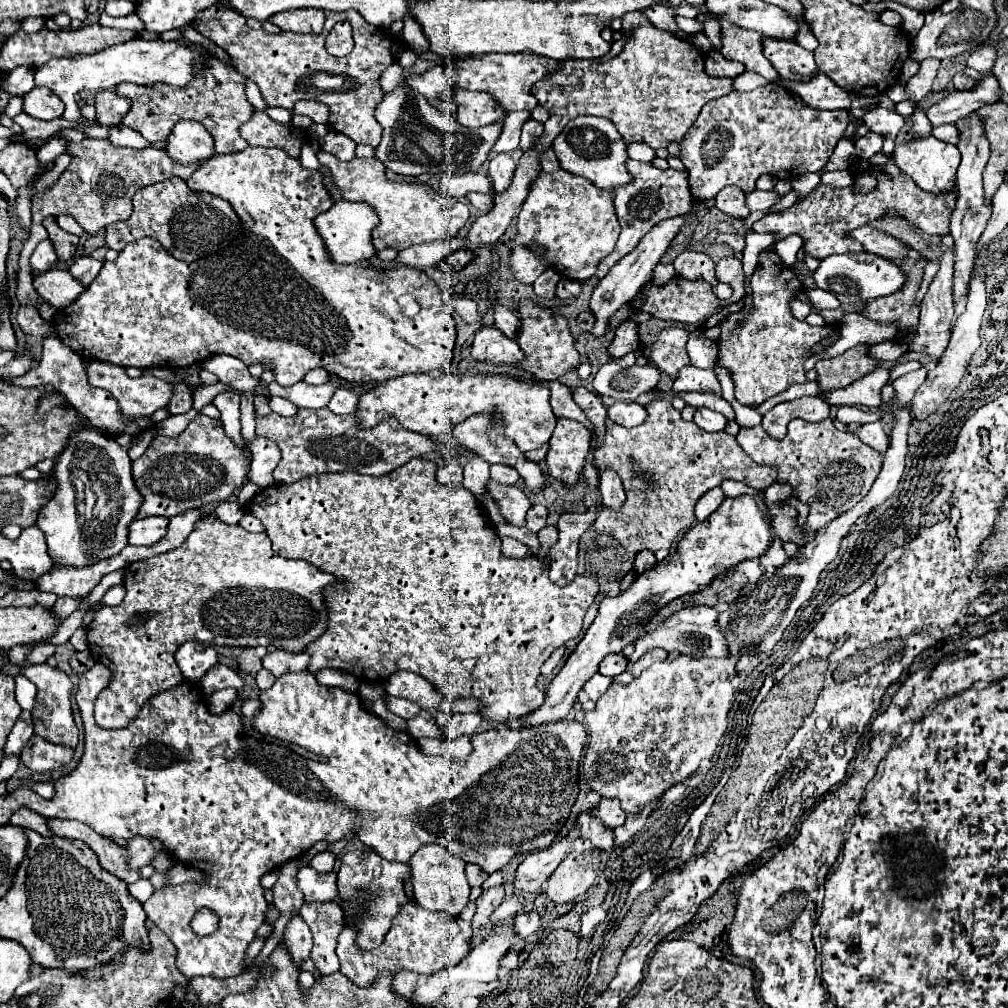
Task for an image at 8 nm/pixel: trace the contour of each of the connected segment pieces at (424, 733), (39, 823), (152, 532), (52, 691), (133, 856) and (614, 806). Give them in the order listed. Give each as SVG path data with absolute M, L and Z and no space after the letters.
M422 710L416 718L412 718L412 722L408 720L408 732L418 740L418 738L428 737L444 740L444 736L436 726L435 717L432 712Z
M18 808L18 812L14 812L14 814L10 816L10 824L36 830L36 832L40 832L42 836L52 834L50 828L48 828L48 824L46 824L46 820L44 820L40 814L32 812L30 808Z
M150 516L142 520L134 520L130 524L128 542L134 546L152 546L166 536L168 518L164 516Z
M22 644L16 648L8 650L8 658L12 664L16 664L20 668L20 672L30 678L36 686L38 686L38 694L36 694L36 704L32 710L32 718L34 718L34 734L56 742L56 744L64 744L64 746L76 746L78 744L78 728L74 724L74 716L72 716L72 706L70 706L70 694L72 694L72 682L68 678L66 672L62 672L60 668L52 668L46 662L44 664L28 664L28 654L32 652L34 644Z
M132 836L132 840L126 840L126 852L128 852L128 868L134 870L150 864L150 860L156 854L150 840L144 836Z
M602 798L592 810L590 810L592 816L598 816L604 826L608 828L618 828L624 824L624 818L626 818L626 812L620 808L618 800L612 800L612 798Z

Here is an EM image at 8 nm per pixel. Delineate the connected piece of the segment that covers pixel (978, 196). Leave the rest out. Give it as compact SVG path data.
M970 114L962 120L956 122L958 132L960 132L960 142L956 144L960 154L962 154L962 162L958 166L958 176L956 176L956 210L952 214L950 220L950 234L954 238L954 246L956 246L956 264L954 264L954 302L958 304L960 300L966 298L968 294L968 280L972 274L972 266L974 266L974 244L980 238L980 234L986 228L986 222L992 214L992 208L984 204L984 192L982 192L982 172L984 166L988 162L990 156L990 144L984 136L984 128L982 128L982 120L976 114Z

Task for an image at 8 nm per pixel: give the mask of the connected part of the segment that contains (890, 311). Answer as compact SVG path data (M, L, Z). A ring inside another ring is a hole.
M906 256L904 260L894 260L896 266L908 276L904 282L904 288L900 292L894 292L892 296L880 298L880 300L866 300L864 310L860 310L862 316L874 322L884 322L884 324L898 324L898 334L914 332L918 324L918 314L920 314L920 304L916 304L916 294L922 284L922 268L918 264L918 256Z

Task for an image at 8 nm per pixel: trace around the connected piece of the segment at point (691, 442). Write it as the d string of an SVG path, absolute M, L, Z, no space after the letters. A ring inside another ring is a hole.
M658 398L658 400L650 402L646 406L646 410L648 410L646 422L636 426L636 428L630 428L630 430L607 418L604 446L594 454L594 464L598 468L610 466L620 474L622 484L624 484L624 492L626 492L626 502L624 502L624 506L620 510L613 510L605 506L601 507L594 524L595 530L598 534L606 534L606 536L616 538L626 550L636 552L636 554L642 552L642 550L656 552L658 548L672 548L676 538L680 534L684 534L690 526L694 526L694 522L696 522L694 506L696 506L698 498L704 492L708 492L710 488L720 486L720 482L724 478L740 480L746 486L752 486L756 490L764 490L776 480L776 468L758 466L736 444L734 436L730 436L726 432L714 432L714 434L704 432L694 422L684 422L680 412L674 410L674 408L664 408L662 414L660 414L660 404L672 404L672 402L668 398ZM650 482L658 482L656 490L648 488Z

